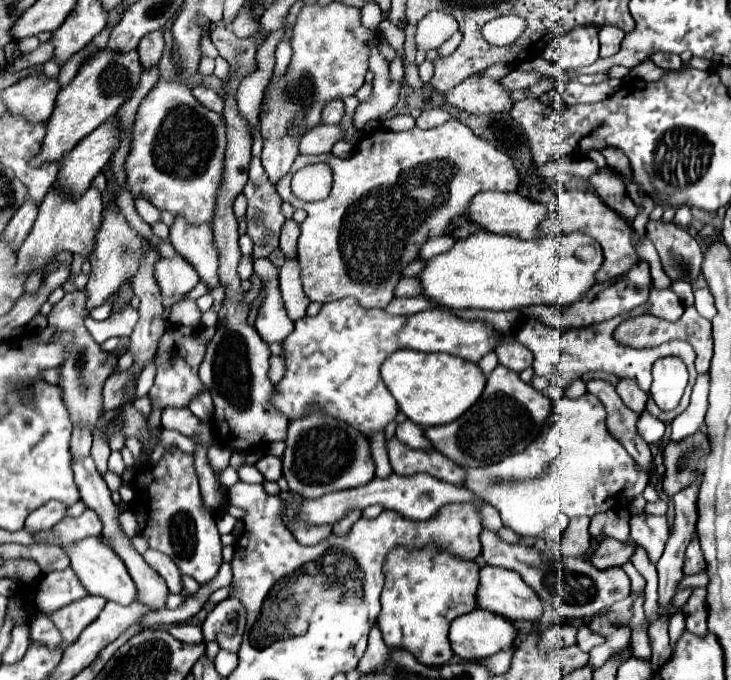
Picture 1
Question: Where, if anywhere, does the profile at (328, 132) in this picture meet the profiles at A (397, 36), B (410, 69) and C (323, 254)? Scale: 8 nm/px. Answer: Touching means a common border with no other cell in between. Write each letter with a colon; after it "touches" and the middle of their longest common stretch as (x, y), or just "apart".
A: apart
B: apart
C: touches (315, 154)

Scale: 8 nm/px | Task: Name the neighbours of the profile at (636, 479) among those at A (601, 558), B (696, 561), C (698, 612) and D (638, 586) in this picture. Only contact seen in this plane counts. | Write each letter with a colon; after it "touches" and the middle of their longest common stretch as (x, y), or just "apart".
A: apart
B: apart
C: apart
D: apart

